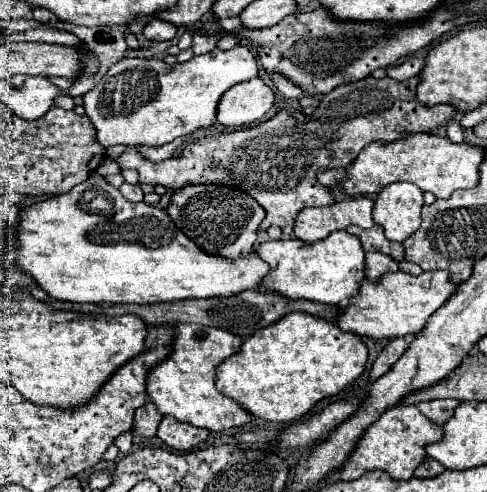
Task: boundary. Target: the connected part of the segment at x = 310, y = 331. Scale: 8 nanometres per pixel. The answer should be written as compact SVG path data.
M294 311L284 315L276 323L258 329L252 337L248 337L240 345L240 351L236 351L220 365L216 365L216 389L226 397L234 399L242 409L246 409L254 417L260 417L264 421L288 423L292 419L300 419L320 399L340 393L348 383L360 377L366 359L368 359L368 349L358 335L340 331L336 323L330 323L322 317Z

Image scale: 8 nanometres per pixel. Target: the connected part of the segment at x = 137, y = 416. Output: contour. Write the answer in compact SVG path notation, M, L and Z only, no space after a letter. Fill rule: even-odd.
M150 401L142 407L136 409L134 413L134 427L132 427L132 435L140 435L140 437L154 437L158 423L162 421L162 415L158 413L156 405L152 405Z

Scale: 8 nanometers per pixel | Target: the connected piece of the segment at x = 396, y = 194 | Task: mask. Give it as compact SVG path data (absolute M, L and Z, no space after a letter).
M388 183L374 199L374 221L384 227L390 241L404 241L420 227L422 191L414 183Z

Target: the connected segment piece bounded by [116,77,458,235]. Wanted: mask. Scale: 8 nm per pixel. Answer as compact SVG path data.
M366 77L356 83L340 85L306 117L300 111L278 111L270 121L232 133L200 137L182 149L182 157L162 163L144 159L138 151L124 151L116 161L120 169L136 169L140 183L180 189L188 183L226 183L250 193L266 211L260 229L276 225L284 235L292 235L294 217L304 207L326 207L334 203L328 187L316 181L316 171L326 167L346 167L360 149L372 141L394 141L402 133L428 133L448 125L456 117L454 105L420 105L416 99L416 77L398 83L390 77Z

